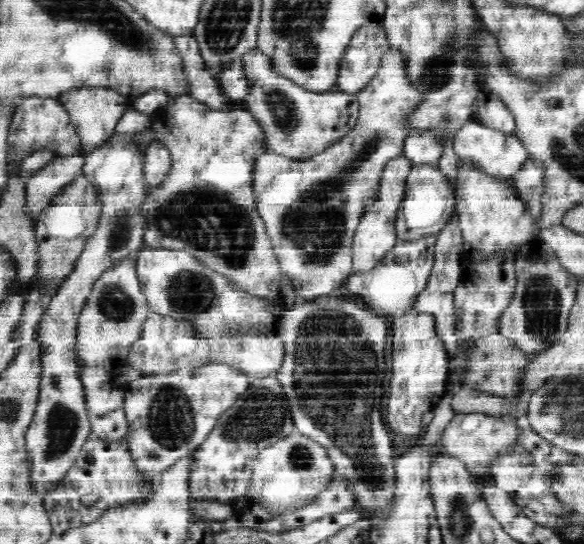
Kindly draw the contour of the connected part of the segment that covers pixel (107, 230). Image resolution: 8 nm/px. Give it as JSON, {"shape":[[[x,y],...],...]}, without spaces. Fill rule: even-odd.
{"shape":[[[125,134],[123,139],[117,136],[111,137],[105,144],[84,153],[84,174],[99,189],[102,211],[97,230],[88,240],[78,258],[75,270],[65,279],[57,294],[49,300],[43,320],[40,322],[43,372],[34,416],[25,430],[24,437],[29,488],[41,500],[45,500],[53,491],[60,488],[64,483],[64,477],[74,466],[73,464],[83,450],[84,444],[91,438],[86,392],[84,383],[81,381],[83,368],[76,354],[76,324],[81,309],[85,306],[86,298],[91,292],[93,282],[101,276],[101,272],[105,272],[105,268],[109,268],[109,264],[113,264],[118,257],[125,256],[129,252],[138,252],[145,246],[141,230],[141,215],[138,214],[138,205],[141,204],[141,196],[147,186],[143,178],[143,167],[141,167],[142,156],[133,143],[126,142]]]}

